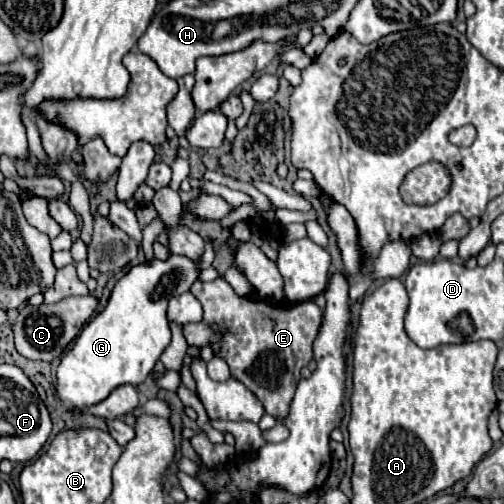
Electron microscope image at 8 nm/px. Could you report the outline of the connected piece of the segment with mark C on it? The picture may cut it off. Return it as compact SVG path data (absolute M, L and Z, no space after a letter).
M71 296L71 298L63 298L61 302L51 304L51 306L47 306L47 304L41 304L37 308L23 306L13 324L17 352L29 360L53 362L77 338L77 334L81 332L85 322L91 318L95 308L97 308L97 298L93 298L93 296Z

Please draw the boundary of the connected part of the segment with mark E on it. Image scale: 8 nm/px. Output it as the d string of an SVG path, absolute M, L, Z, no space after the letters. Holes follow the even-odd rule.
M223 278L213 282L197 280L191 286L191 294L203 306L203 320L183 326L187 344L195 348L211 346L213 354L229 364L231 376L257 396L265 412L283 420L289 414L295 386L301 380L301 368L313 358L311 344L319 332L323 312L313 300L305 300L297 304L271 304L271 316L267 316L261 312L259 300L237 296ZM215 324L225 330L223 336L213 330Z

